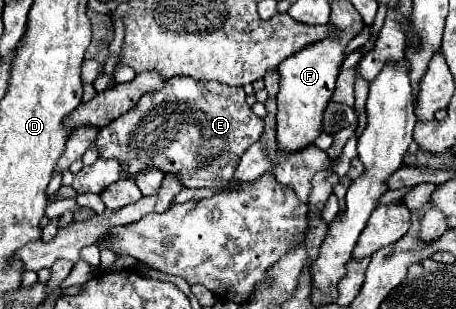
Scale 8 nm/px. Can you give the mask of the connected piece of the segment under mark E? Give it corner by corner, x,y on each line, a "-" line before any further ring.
172,77
166,89
148,93
134,109
106,125
96,147
100,157
116,159
130,177
160,169
174,175
182,187
222,187
232,181
244,151
262,137
264,121
244,101
242,87
228,87
218,81
196,81

